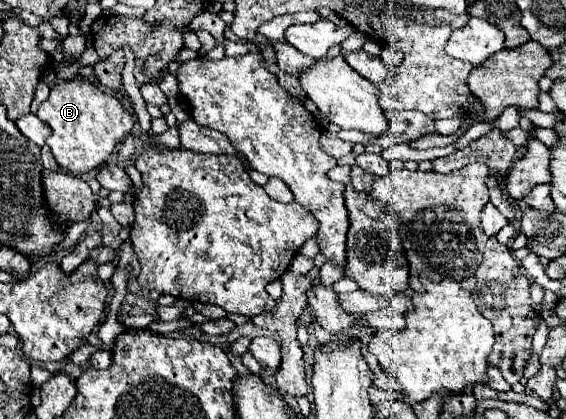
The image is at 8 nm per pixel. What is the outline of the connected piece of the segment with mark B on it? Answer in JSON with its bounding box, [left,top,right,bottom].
[37,78,135,176]

